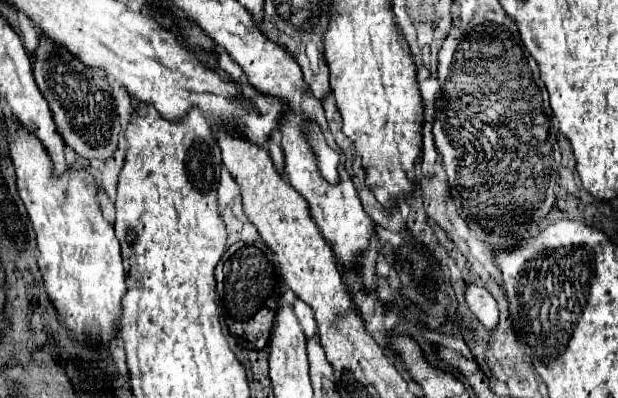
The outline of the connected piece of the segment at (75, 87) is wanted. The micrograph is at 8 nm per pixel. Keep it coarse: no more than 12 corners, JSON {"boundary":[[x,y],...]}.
{"boundary":[[39,37],[37,87],[65,145],[113,159],[121,125],[99,69]]}

